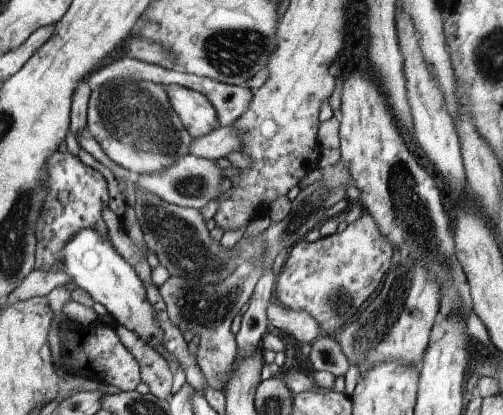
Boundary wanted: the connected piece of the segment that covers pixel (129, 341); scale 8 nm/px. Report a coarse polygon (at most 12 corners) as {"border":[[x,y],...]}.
{"border":[[115,325],[149,392],[172,395],[168,361],[136,332]]}

